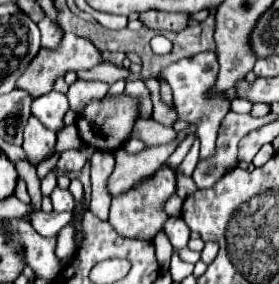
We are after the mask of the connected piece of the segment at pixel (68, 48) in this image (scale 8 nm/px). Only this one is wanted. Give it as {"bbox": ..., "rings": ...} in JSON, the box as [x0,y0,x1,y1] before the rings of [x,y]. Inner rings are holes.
{"bbox":[17,33,101,97],"rings":[[[63,33],[59,47],[55,49],[41,49],[37,57],[29,63],[27,71],[19,77],[17,87],[27,89],[33,97],[41,97],[49,93],[59,77],[63,77],[67,71],[81,71],[81,69],[91,69],[101,63],[101,53],[95,49],[95,45],[83,37],[77,37],[73,33]]]}

